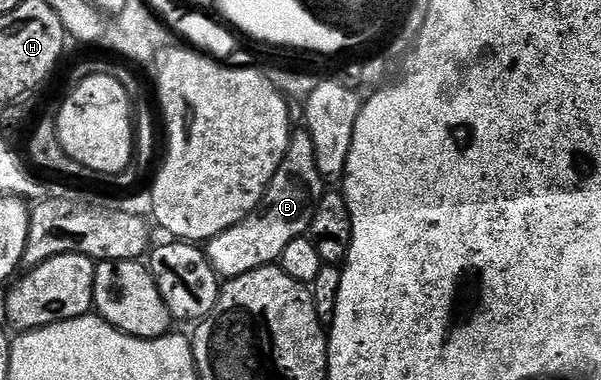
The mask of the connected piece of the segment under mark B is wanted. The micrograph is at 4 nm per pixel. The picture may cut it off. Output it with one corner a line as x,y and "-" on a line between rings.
306,131
293,132
288,138
286,155
282,159
278,171
274,171
274,179
270,179
270,183
255,211
246,215
246,219
242,219
242,223
222,231
222,235
214,235
214,239
210,239
206,243
206,252
216,274
222,279
231,279
238,275
246,275
246,271
254,271
263,265
277,264
282,251
286,251
286,246
293,239
298,239
307,234
310,223
314,219
316,205
325,192
326,182
318,171
318,163
314,155
314,143
310,139
310,135

